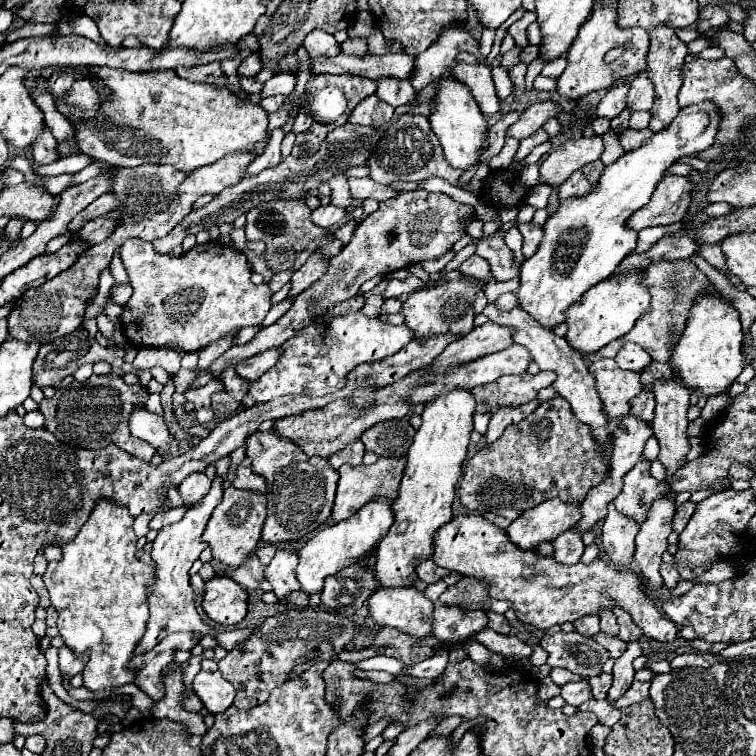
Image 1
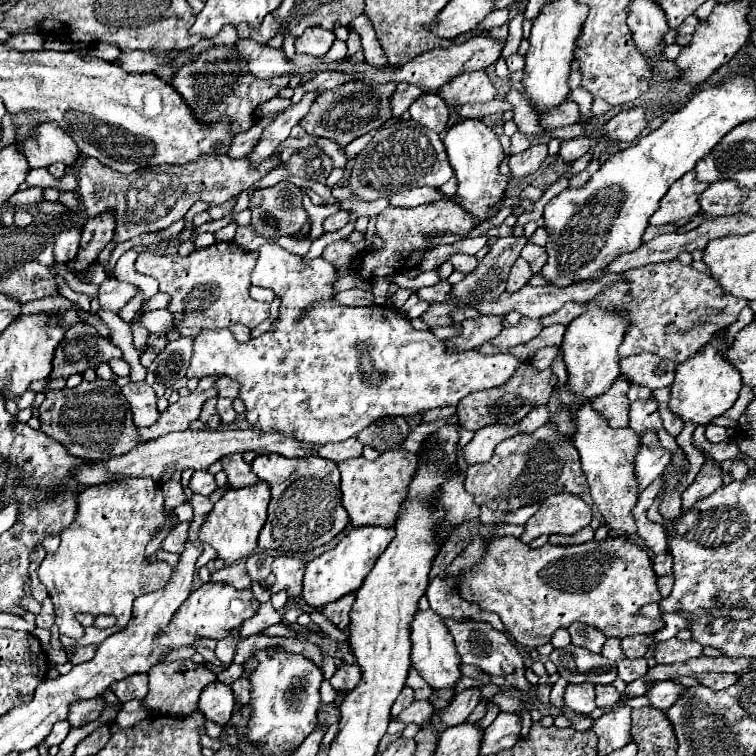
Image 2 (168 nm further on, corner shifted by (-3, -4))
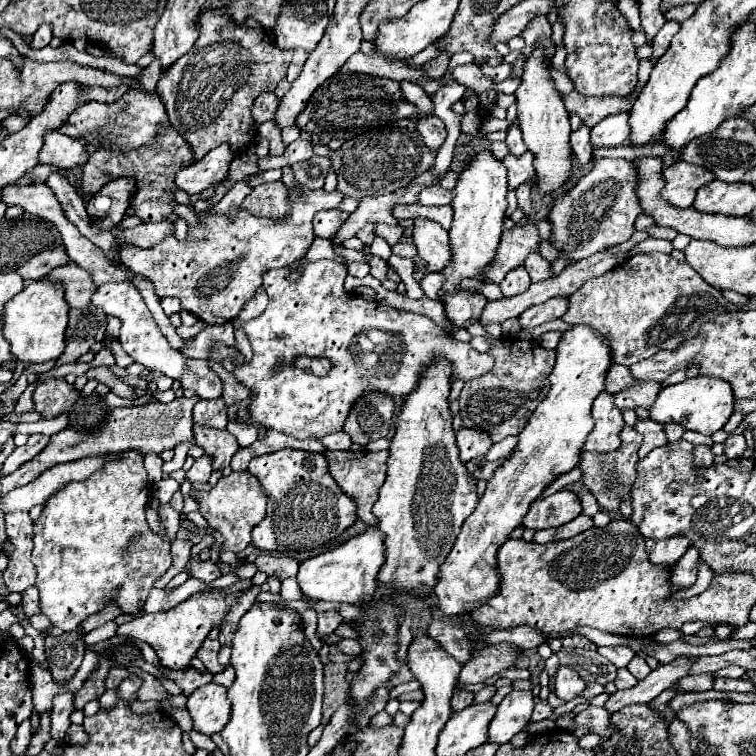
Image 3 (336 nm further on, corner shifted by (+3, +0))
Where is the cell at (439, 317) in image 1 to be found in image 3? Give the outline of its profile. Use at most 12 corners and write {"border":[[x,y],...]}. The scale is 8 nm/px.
{"border":[[532,223],[504,231],[494,261],[484,267],[486,281],[500,283],[508,271],[538,251]]}

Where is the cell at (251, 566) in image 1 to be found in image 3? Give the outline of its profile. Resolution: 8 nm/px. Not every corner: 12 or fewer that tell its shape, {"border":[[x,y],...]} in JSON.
{"border":[[192,557],[190,573],[192,577],[212,583],[222,577],[218,565],[210,559],[200,561]]}

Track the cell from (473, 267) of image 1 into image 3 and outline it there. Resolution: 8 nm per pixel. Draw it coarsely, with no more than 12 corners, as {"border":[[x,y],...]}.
{"border":[[414,219],[414,245],[428,271],[452,259],[448,231]]}

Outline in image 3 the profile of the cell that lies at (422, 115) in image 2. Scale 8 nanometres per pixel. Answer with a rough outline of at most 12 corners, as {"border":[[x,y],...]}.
{"border":[[436,115],[418,117],[418,131],[430,149],[446,139],[444,123]]}

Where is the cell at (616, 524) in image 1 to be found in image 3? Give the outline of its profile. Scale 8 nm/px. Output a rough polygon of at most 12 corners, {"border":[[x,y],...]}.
{"border":[[630,425],[610,453],[580,453],[584,487],[616,513],[636,479],[642,435]]}

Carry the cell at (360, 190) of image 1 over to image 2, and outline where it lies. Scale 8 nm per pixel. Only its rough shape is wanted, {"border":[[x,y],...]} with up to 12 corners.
{"border":[[416,187],[390,197],[394,207],[418,207],[446,199],[440,189]]}

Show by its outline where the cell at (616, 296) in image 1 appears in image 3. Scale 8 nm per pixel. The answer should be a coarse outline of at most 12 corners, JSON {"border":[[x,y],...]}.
{"border":[[562,333],[550,391],[438,571],[446,615],[496,593],[496,551],[580,461],[612,363]]}

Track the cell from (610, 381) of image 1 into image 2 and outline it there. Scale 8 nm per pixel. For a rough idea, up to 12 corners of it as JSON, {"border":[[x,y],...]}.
{"border":[[618,379],[592,409],[610,427],[628,427],[628,387]]}

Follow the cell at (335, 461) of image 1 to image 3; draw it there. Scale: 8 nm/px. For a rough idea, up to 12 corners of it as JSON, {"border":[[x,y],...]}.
{"border":[[334,433],[324,437],[326,449],[350,449],[350,435]]}

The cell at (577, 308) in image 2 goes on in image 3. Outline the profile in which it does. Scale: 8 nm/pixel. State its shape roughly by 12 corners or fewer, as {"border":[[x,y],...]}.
{"border":[[640,253],[568,297],[630,367],[734,305],[688,263]]}

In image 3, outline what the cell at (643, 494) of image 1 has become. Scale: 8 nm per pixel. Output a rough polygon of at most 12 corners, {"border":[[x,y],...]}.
{"border":[[646,419],[634,429],[644,435],[638,457],[668,443],[660,423]]}

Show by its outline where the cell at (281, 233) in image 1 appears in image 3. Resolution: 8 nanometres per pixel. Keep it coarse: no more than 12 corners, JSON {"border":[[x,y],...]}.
{"border":[[282,181],[252,189],[242,207],[274,221],[290,213]]}

